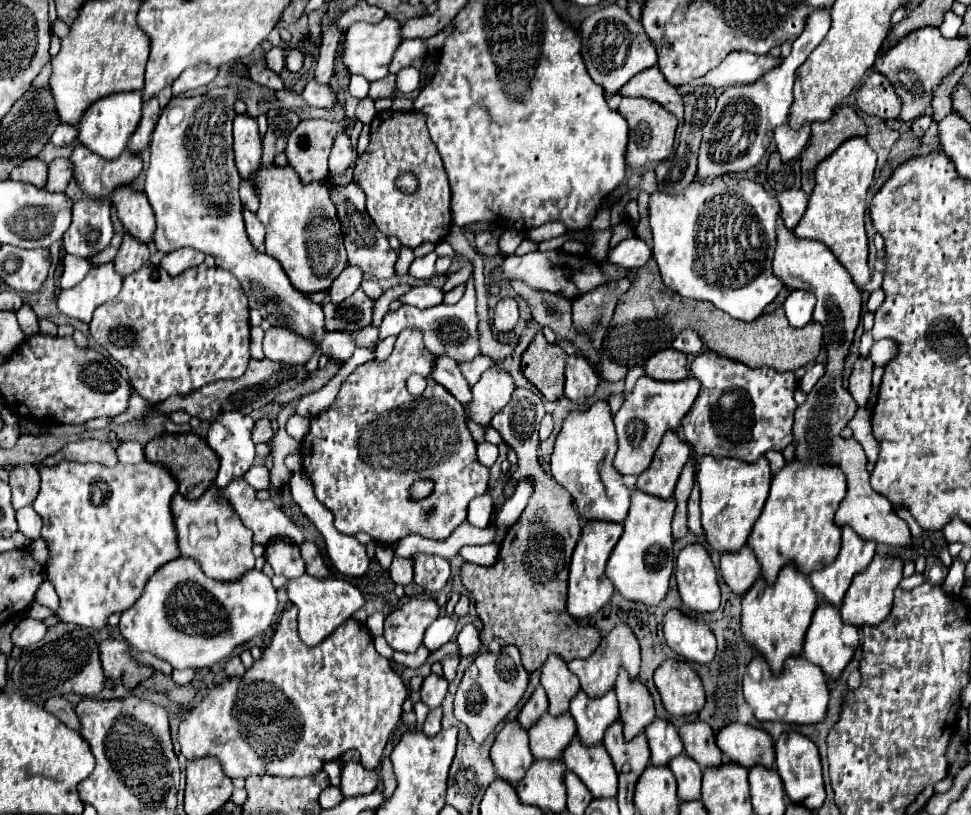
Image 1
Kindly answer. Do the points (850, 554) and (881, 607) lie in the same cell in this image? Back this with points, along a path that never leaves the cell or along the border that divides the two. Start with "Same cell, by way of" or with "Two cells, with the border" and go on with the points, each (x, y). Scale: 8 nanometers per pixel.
Two cells, with the border (839, 610), (843, 605), (845, 594), (853, 578), (859, 572), (864, 572), (868, 569), (877, 551)

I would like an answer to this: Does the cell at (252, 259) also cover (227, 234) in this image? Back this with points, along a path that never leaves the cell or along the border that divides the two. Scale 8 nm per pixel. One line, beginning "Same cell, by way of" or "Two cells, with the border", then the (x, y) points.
Same cell, by way of (237, 250)

